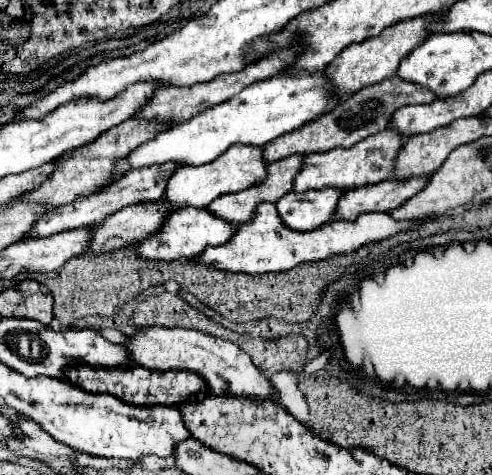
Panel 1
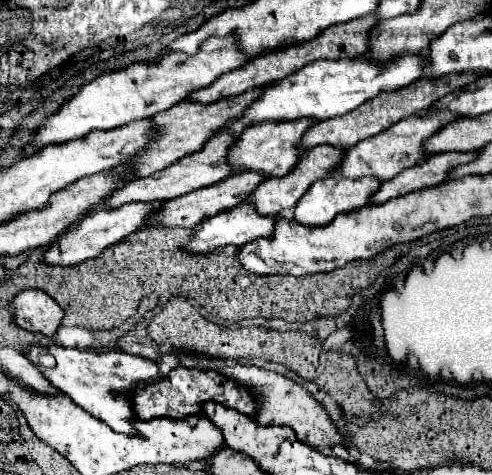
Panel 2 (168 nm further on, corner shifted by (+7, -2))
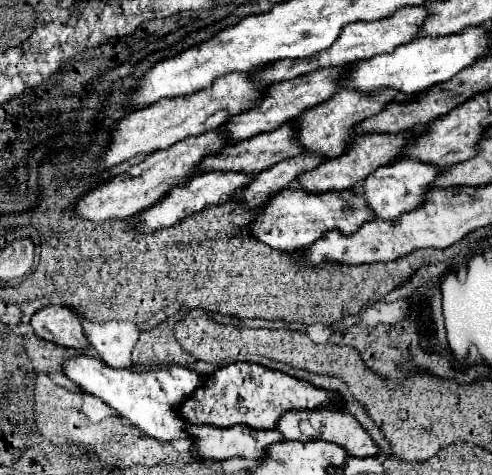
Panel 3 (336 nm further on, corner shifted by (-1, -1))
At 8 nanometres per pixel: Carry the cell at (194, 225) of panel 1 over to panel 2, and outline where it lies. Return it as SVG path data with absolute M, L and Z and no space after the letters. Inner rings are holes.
M238 204L236 208L230 208L226 212L218 212L214 216L208 216L200 222L200 226L196 226L194 230L194 236L184 244L184 250L190 252L190 254L196 254L196 252L202 252L202 254L210 254L218 248L224 248L224 246L242 246L246 244L248 240L254 240L254 238L264 238L264 236L272 236L274 232L274 218L270 216L260 216L256 214L256 210L250 206L250 204Z

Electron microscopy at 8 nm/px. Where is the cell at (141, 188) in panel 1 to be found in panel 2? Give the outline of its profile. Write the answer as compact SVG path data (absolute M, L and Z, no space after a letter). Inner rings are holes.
M212 136L212 140L208 140L204 144L202 150L192 152L184 158L180 158L178 162L170 164L168 168L156 172L154 176L148 178L140 178L140 180L132 180L128 184L124 184L122 188L118 188L116 192L112 192L102 204L100 208L112 210L112 208L120 208L122 204L130 204L130 202L158 202L158 200L170 200L176 196L182 196L186 192L210 186L220 182L222 178L228 176L228 168L224 168L224 152L228 152L228 144L232 144L232 140L224 140L224 136Z

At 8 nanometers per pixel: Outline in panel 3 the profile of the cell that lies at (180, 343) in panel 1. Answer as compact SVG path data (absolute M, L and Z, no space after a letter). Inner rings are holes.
M326 407L324 411L292 411L292 415L284 415L280 423L276 425L278 431L282 431L284 439L290 441L328 441L344 447L354 457L374 457L380 453L380 447L374 443L374 439L368 435L368 431L344 409L336 411Z

